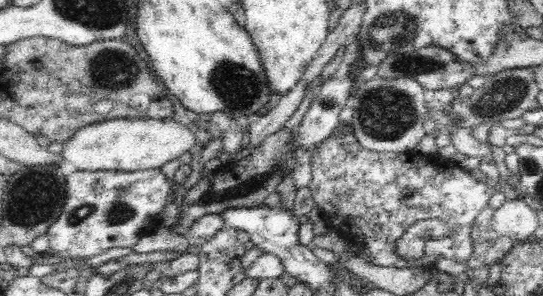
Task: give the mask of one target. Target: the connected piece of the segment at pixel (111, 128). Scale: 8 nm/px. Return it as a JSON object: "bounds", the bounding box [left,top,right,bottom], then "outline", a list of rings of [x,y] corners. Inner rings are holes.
{"bounds":[62,118,196,171],"outline":[[[173,118],[167,119],[109,119],[93,123],[77,131],[69,141],[63,144],[62,157],[71,162],[77,171],[133,171],[157,170],[166,163],[179,158],[192,149],[196,143],[196,136],[183,124]]]}

